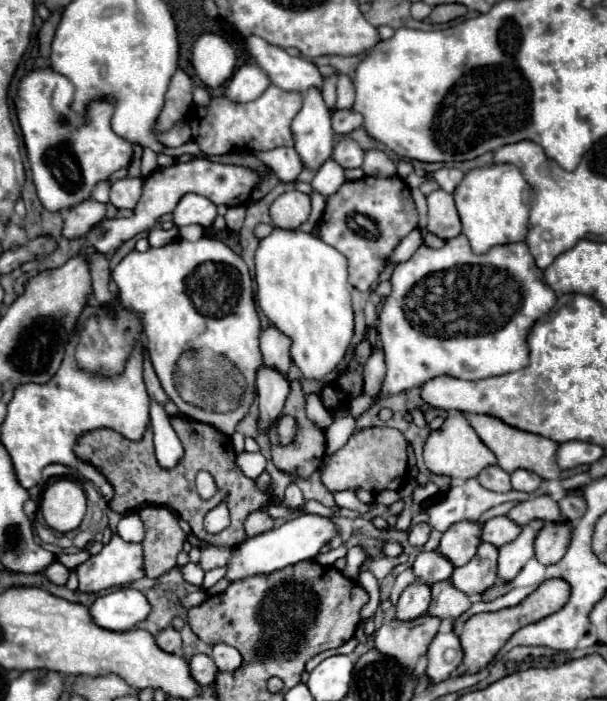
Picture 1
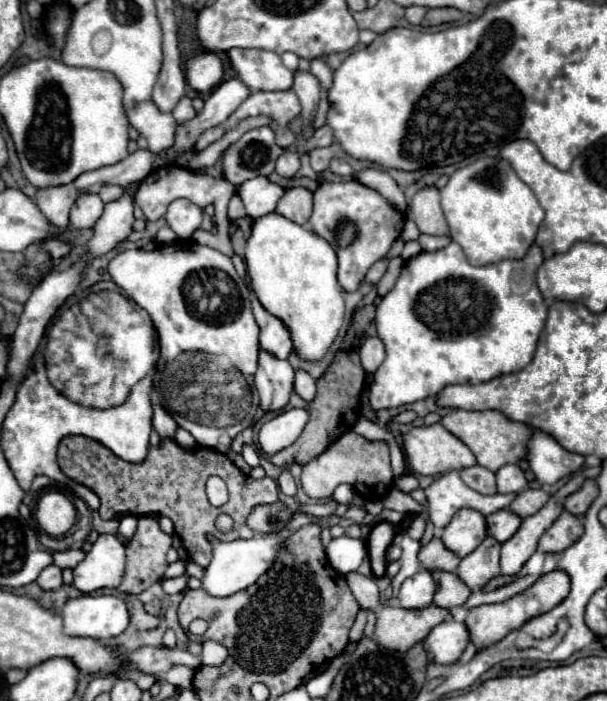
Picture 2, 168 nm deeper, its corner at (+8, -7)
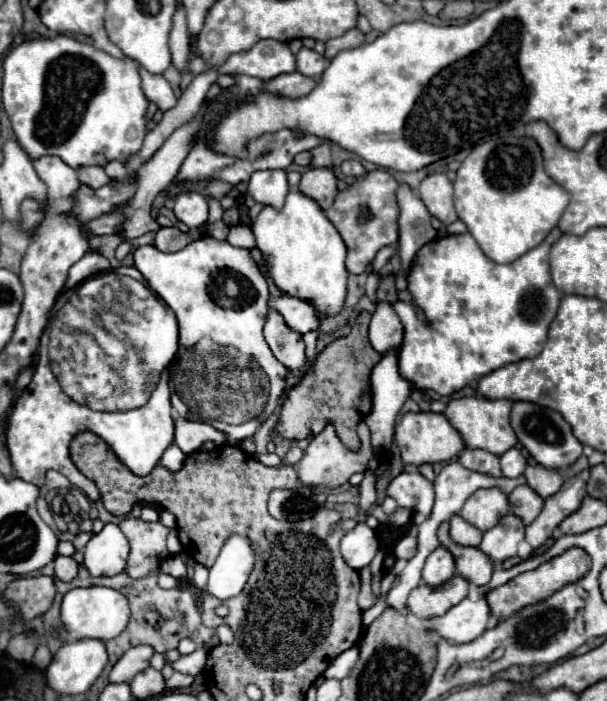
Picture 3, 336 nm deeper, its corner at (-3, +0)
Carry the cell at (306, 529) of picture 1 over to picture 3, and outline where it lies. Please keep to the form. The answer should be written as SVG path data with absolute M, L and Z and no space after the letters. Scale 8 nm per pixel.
M233 534L223 544L215 564L209 568L205 592L219 600L233 598L243 590L251 570L253 570L251 542L243 536Z

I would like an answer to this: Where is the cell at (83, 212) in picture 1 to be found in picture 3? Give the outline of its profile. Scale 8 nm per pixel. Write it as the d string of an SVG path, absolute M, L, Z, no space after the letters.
M79 166L77 174L79 174L79 180L91 188L101 188L103 184L109 182L109 176L101 166Z

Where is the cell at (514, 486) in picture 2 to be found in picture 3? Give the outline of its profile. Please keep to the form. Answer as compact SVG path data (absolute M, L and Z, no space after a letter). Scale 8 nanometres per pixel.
M511 448L511 450L507 450L507 452L505 452L503 456L499 456L499 458L501 458L503 476L507 476L507 478L517 478L517 476L521 476L523 470L525 470L525 466L527 466L527 460L525 460L525 456L521 454L519 448Z

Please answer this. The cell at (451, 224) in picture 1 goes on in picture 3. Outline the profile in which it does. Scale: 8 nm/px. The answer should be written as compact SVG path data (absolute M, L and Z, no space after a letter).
M429 174L417 188L419 198L431 212L431 216L439 218L445 226L453 224L457 220L455 208L453 208L453 186L447 178L447 174Z

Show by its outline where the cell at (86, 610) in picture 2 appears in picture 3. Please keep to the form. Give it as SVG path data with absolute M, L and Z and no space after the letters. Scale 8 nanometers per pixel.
M89 586L89 588L73 588L69 590L61 600L61 622L67 634L73 640L81 638L97 638L97 640L109 640L119 636L127 622L129 622L129 604L127 598L105 586Z

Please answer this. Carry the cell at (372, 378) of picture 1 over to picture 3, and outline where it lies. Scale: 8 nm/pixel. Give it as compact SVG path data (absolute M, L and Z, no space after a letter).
M377 302L377 310L369 324L369 340L379 354L387 354L389 350L401 346L403 324L399 322L391 302Z

